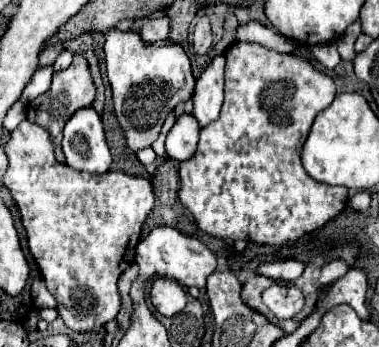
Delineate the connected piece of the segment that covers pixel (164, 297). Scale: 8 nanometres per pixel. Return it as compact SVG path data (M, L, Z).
M165 277L155 278L150 287L149 297L157 313L171 317L185 307L185 291L177 281Z

